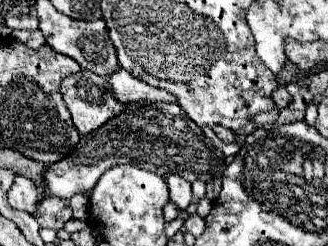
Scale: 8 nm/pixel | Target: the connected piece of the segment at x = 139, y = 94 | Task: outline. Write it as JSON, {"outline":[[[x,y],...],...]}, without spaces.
{"outline":[[[120,68],[118,74],[110,74],[108,82],[114,90],[114,98],[118,98],[120,102],[174,102],[176,104],[174,94],[170,94],[168,90],[148,86],[142,80],[136,80],[124,68]]]}

